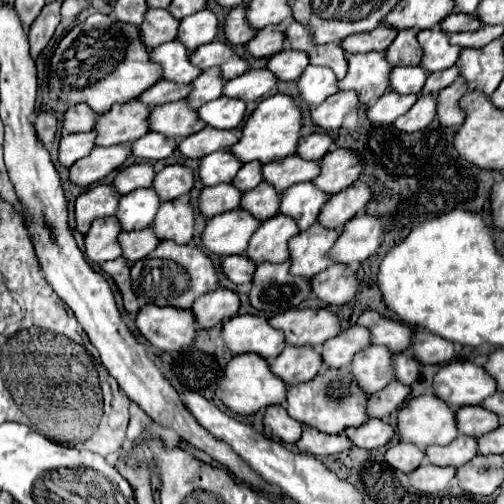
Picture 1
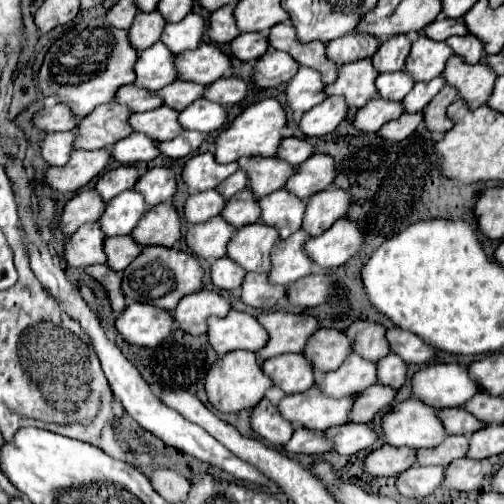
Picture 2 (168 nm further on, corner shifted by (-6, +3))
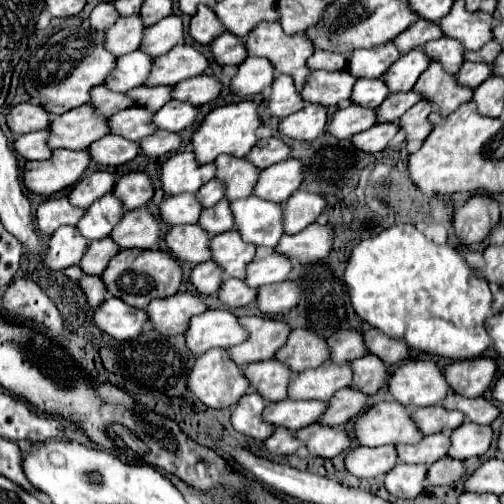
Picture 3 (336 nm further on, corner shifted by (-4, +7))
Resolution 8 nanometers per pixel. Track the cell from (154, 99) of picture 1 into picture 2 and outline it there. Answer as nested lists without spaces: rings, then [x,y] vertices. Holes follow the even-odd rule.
[[[136,84],[122,86],[116,92],[114,100],[120,102],[120,104],[126,104],[132,112],[148,112],[148,110],[154,110],[154,108],[162,106],[162,98],[160,96],[156,96],[154,92],[150,92],[146,88],[138,88]]]

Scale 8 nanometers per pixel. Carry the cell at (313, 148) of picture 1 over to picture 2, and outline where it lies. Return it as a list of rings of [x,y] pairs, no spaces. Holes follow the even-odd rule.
[[[284,138],[276,156],[280,156],[282,160],[288,160],[290,164],[298,166],[306,158],[310,158],[312,154],[314,154],[314,146],[308,140],[302,140],[302,138]]]

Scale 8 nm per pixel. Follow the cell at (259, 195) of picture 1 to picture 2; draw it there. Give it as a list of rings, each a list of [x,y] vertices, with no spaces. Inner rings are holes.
[[[244,188],[242,192],[234,194],[226,202],[226,208],[222,210],[222,216],[234,228],[242,228],[246,224],[258,222],[258,200],[254,200],[254,192],[250,192],[250,188]]]

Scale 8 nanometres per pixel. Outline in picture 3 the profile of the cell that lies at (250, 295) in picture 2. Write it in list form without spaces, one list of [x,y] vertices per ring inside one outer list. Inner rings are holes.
[[[224,278],[220,290],[218,290],[218,300],[226,304],[228,308],[238,308],[238,306],[248,306],[256,302],[256,290],[248,288],[244,280],[236,278]]]

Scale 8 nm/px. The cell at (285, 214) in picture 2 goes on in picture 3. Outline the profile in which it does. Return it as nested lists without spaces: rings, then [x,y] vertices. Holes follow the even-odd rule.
[[[256,196],[230,202],[234,214],[234,230],[242,240],[254,246],[274,248],[284,234],[282,230],[282,206],[276,202],[260,200]]]

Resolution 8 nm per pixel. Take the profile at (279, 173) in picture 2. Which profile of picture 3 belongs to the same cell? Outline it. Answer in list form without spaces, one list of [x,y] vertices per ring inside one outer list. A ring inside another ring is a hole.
[[[218,156],[214,164],[216,164],[216,178],[224,180],[228,200],[248,198],[252,194],[260,168],[252,166],[246,158],[234,156]]]

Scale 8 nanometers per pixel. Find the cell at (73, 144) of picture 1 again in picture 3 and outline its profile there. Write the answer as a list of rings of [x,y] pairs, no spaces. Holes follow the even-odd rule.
[[[48,130],[28,132],[28,134],[22,134],[22,136],[16,136],[12,148],[24,160],[48,160],[50,148],[46,144],[46,138],[48,138]]]

